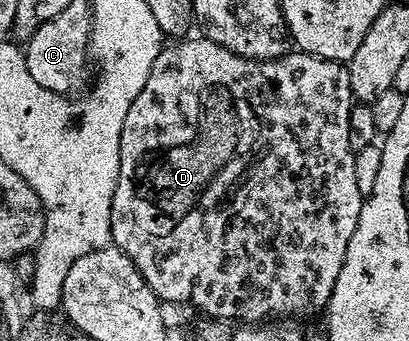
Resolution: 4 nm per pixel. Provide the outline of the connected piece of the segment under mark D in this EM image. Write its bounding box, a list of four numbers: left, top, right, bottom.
[110,37,365,325]

